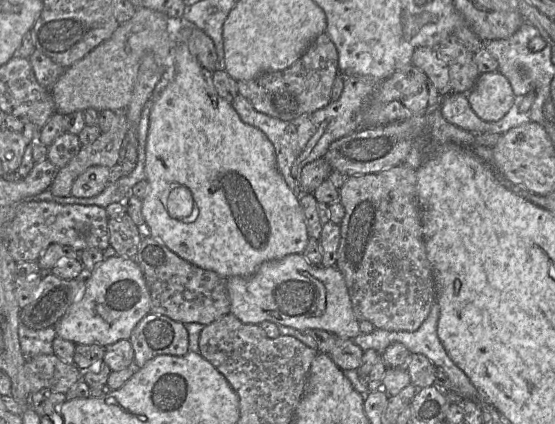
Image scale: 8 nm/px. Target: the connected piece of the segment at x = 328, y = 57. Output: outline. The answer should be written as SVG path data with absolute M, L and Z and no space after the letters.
M327 32L320 34L305 53L290 67L266 72L248 81L238 81L238 94L245 97L261 113L291 121L303 114L326 107L331 102L331 91L338 75L338 52Z

